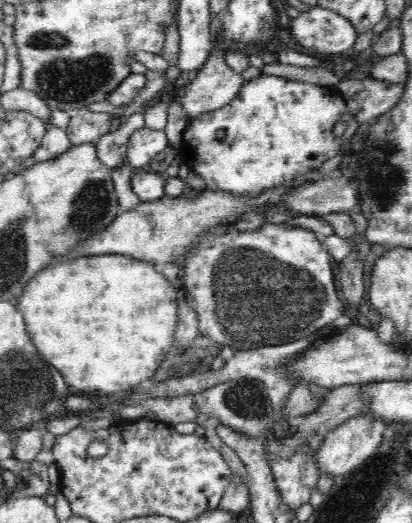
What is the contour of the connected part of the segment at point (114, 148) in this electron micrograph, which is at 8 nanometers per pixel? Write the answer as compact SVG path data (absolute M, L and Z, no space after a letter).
M144 111L132 114L125 124L103 134L96 141L99 160L109 169L121 166L126 160L127 143L135 130L145 127Z

